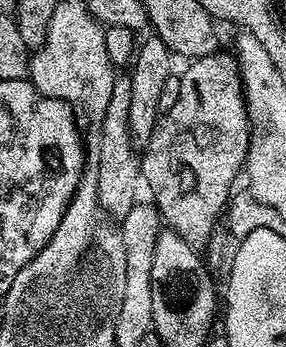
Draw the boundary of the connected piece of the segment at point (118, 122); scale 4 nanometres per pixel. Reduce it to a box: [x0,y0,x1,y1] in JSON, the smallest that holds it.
[96,77,141,220]

